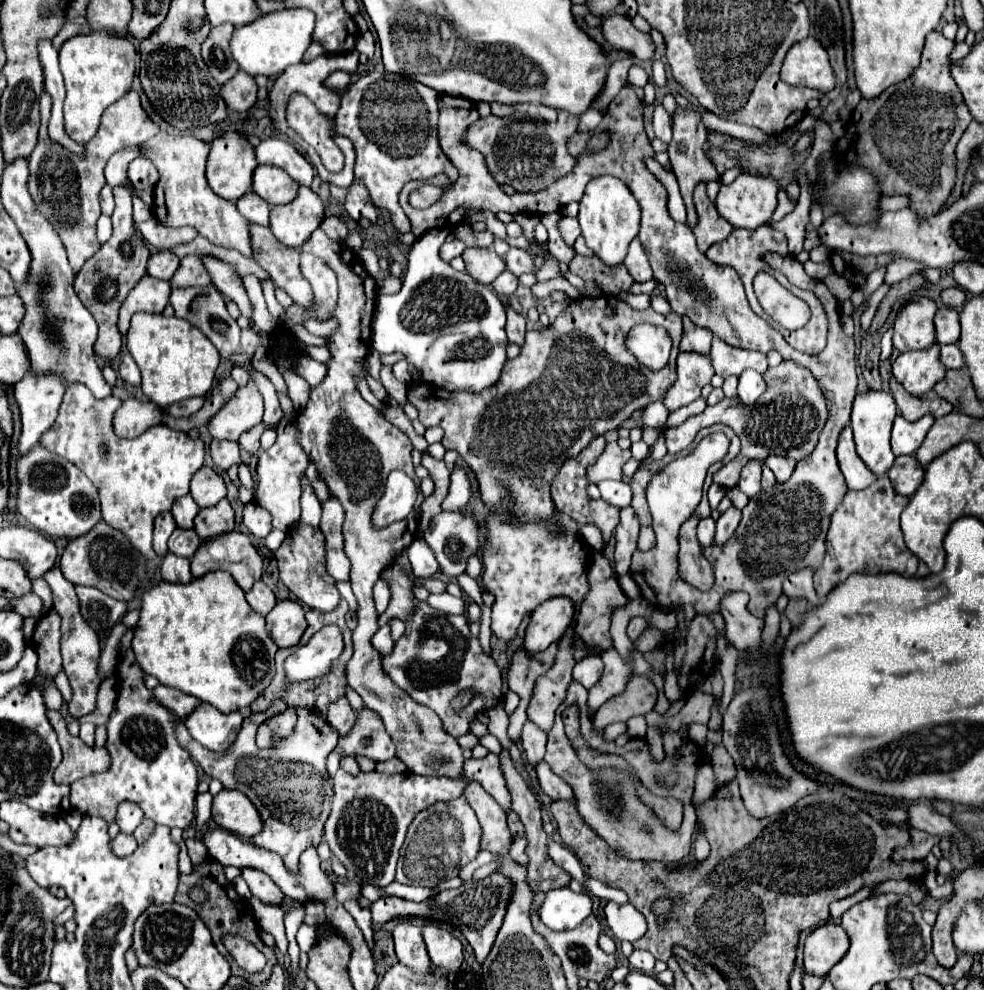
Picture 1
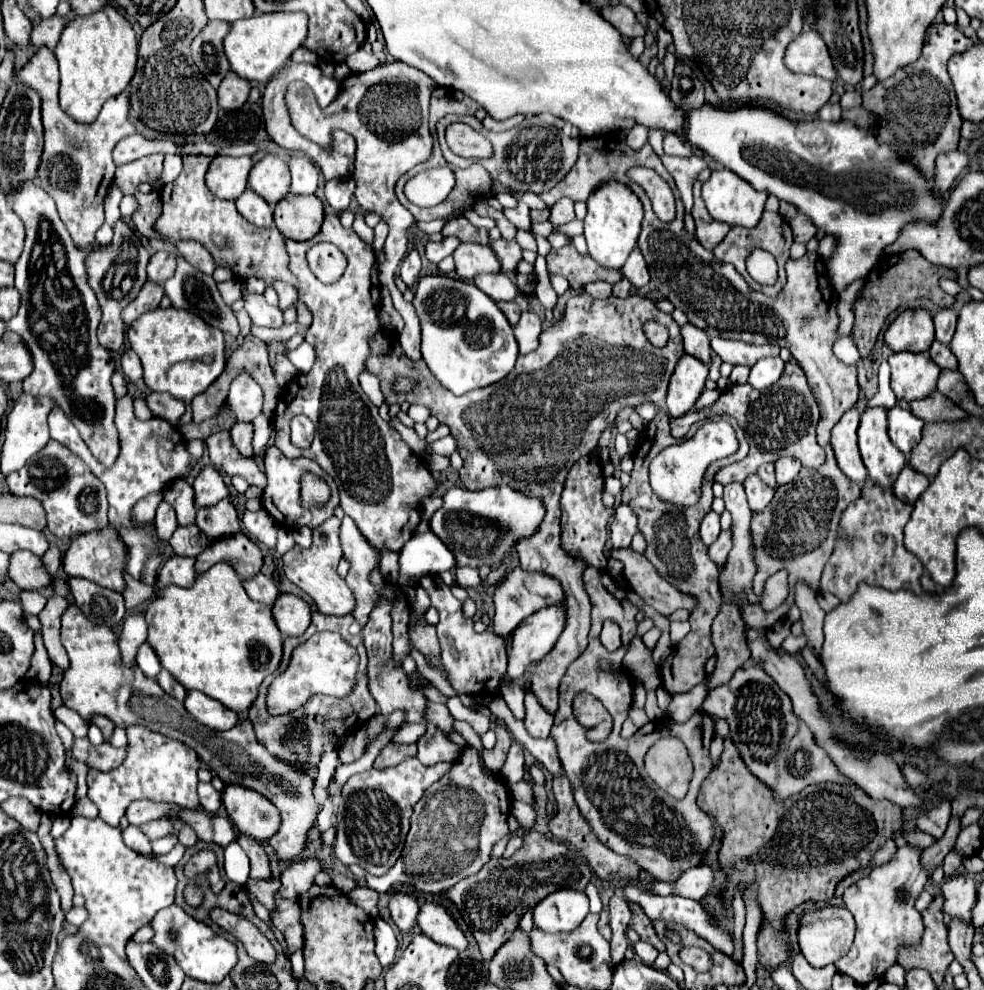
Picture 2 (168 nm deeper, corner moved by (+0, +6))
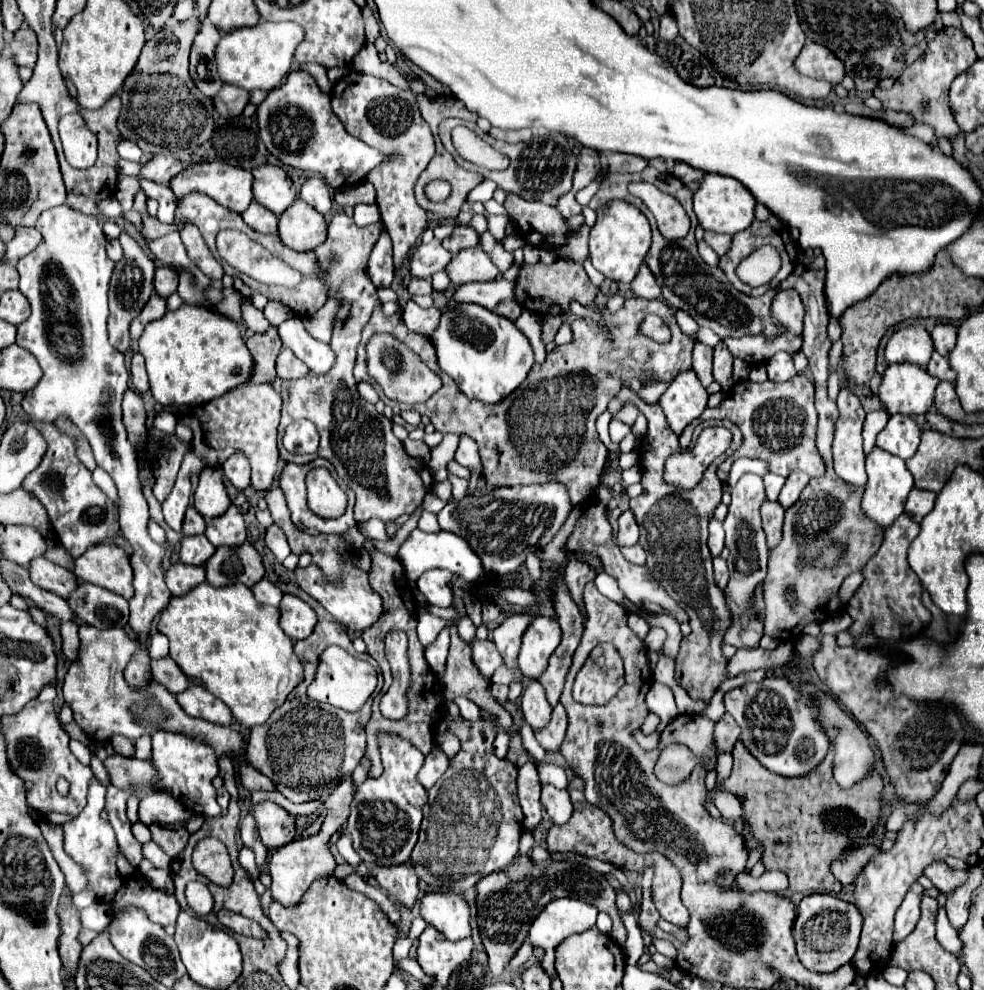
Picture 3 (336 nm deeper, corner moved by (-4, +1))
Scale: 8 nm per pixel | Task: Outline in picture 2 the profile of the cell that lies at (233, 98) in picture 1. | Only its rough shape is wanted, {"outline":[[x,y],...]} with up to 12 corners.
{"outline":[[227,73],[217,89],[219,107],[239,109],[249,81]]}

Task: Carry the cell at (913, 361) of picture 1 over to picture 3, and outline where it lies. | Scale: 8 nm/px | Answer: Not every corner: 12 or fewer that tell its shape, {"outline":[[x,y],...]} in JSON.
{"outline":[[889,364],[879,398],[889,414],[933,406],[937,378],[917,364]]}

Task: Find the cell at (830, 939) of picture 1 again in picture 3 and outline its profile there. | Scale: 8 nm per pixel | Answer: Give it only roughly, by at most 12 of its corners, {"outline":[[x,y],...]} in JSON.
{"outline":[[833,894],[801,900],[799,960],[829,974],[857,950],[861,914]]}

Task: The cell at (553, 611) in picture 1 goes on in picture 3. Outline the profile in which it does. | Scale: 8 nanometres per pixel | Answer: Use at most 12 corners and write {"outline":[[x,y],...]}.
{"outline":[[537,616],[523,634],[519,670],[539,680],[561,642],[555,618]]}

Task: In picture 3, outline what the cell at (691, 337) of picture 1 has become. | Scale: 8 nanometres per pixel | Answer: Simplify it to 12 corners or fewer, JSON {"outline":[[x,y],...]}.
{"outline":[[701,342],[693,348],[693,370],[707,388],[713,382],[713,350]]}

